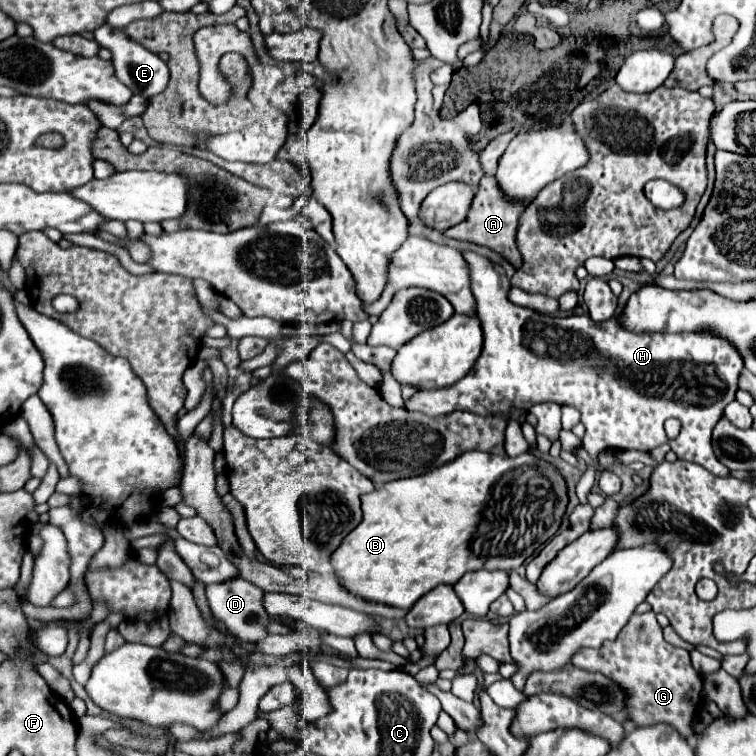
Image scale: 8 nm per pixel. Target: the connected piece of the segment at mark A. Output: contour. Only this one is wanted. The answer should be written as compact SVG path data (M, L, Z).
M484 175L482 181L480 181L480 187L476 191L474 203L468 211L468 217L462 223L450 227L446 231L446 235L454 237L454 239L472 241L472 243L490 247L496 253L504 255L518 269L518 267L522 267L522 255L516 247L516 229L518 229L518 219L520 219L524 209L526 209L526 203L510 203L506 199L506 195L502 195L502 191L498 191L498 183L494 183L494 177Z

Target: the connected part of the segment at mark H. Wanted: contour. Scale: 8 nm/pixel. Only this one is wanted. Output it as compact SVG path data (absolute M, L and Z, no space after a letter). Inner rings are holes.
M462 251L462 257L468 265L472 295L476 299L476 313L482 321L484 329L484 349L472 371L452 386L438 391L416 391L408 401L404 401L406 409L422 411L430 417L446 415L458 409L466 409L478 415L490 413L506 413L510 415L510 407L530 409L536 403L558 403L572 405L582 413L582 423L586 425L586 435L582 439L584 449L596 463L596 457L602 449L638 449L652 451L662 443L670 443L672 451L682 461L692 461L702 465L714 475L726 477L730 471L724 467L710 445L712 429L724 413L724 407L734 401L734 393L738 389L738 375L744 369L744 359L738 349L720 335L708 331L690 331L690 333L652 333L652 331L626 331L620 325L622 313L604 323L594 323L586 315L572 317L556 317L532 311L528 307L514 305L508 299L510 279L502 265L490 261L484 255ZM668 417L676 417L682 423L682 431L676 439L668 441L664 433L664 421Z

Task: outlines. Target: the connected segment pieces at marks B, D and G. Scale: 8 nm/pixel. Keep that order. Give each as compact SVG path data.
M468 451L466 455L458 455L458 459L444 463L442 467L436 467L434 471L426 473L426 475L418 475L418 477L406 477L406 479L398 479L398 481L390 481L386 485L382 485L380 489L374 489L372 493L362 495L362 511L364 511L364 519L362 523L342 541L342 545L334 551L332 555L332 567L336 571L336 577L340 579L340 583L354 595L368 599L368 601L378 601L378 603L388 603L394 607L402 607L402 609L410 609L414 607L414 603L426 595L430 589L446 583L446 585L454 585L458 583L458 579L468 573L468 571L478 571L478 569L518 569L526 559L530 559L548 539L554 537L554 533L560 527L560 521L566 513L568 507L568 485L566 479L560 475L560 471L536 457L532 451L526 451L518 457L500 457L500 455L492 455L492 453L484 453L484 451Z
M242 577L230 579L226 583L206 585L206 599L208 599L208 605L210 605L212 613L230 629L230 633L234 637L238 637L242 641L248 641L248 643L258 643L260 639L266 637L268 615L262 607L262 595L264 595L262 589L254 587L252 583L248 583Z
M654 611L650 613L634 613L630 617L630 621L626 623L626 627L620 631L618 639L614 639L614 643L604 643L600 649L582 649L574 653L572 663L580 669L586 671L598 671L602 675L606 675L608 679L612 679L614 683L618 683L628 699L626 699L626 711L628 711L628 719L634 725L654 725L654 723L668 723L674 729L678 729L678 733L682 733L682 737L692 737L692 721L694 721L694 713L700 709L702 705L702 681L700 675L694 671L692 663L690 663L690 655L686 649L674 647L670 643L664 641L662 637L662 627L656 621Z

